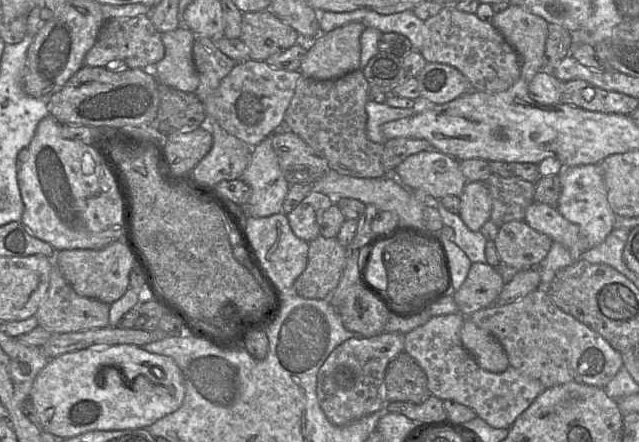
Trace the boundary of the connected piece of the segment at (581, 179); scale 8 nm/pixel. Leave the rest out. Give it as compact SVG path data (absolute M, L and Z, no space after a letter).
M601 164L564 166L558 174L561 180L561 194L556 210L568 221L579 226L590 246L597 246L614 229L616 214L611 209L604 182Z

